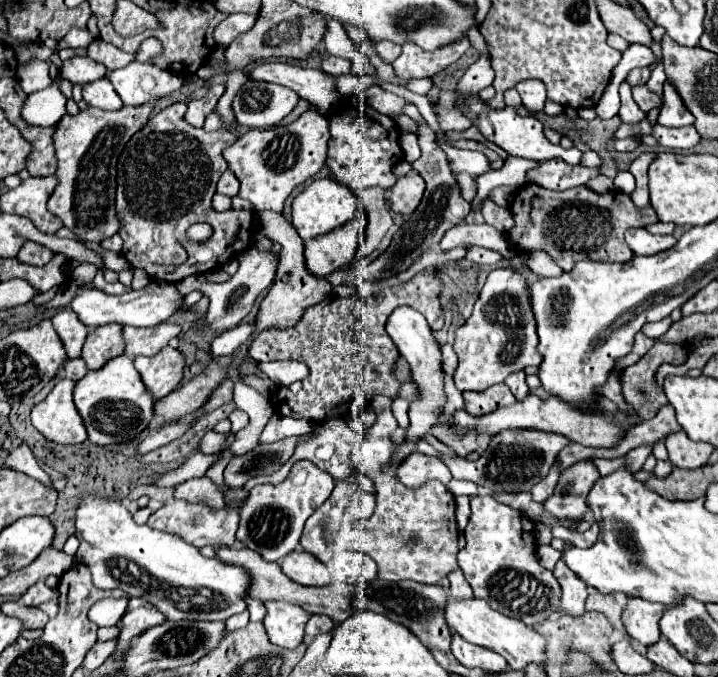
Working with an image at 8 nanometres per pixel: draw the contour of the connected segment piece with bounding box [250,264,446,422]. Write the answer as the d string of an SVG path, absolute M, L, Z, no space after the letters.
M446 264L428 266L414 278L384 288L374 296L330 296L326 302L310 308L298 326L288 328L286 332L276 328L262 332L250 348L250 356L256 362L290 358L302 360L310 370L302 382L294 382L274 392L274 410L282 416L322 422L330 418L348 418L352 404L357 404L359 416L378 394L394 400L400 392L400 384L394 376L400 352L390 336L386 336L386 320L394 308L410 306L426 316L432 330L440 330L444 326L444 314L440 306L440 294L444 288L440 272L444 266Z

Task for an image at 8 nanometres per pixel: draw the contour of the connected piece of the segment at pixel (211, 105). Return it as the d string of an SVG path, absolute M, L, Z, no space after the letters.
M210 86L208 96L188 102L188 110L186 110L186 116L184 116L186 122L192 124L194 128L202 128L206 116L216 108L222 94L224 94L224 86Z

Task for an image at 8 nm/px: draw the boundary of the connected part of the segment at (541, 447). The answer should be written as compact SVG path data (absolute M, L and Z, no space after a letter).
M504 432L502 436L492 438L490 448L476 462L442 454L432 446L428 446L422 452L438 456L450 468L452 476L458 480L472 480L478 486L490 488L494 492L528 492L534 484L538 484L538 480L542 480L548 474L558 452L568 444L570 440L566 436L548 434L548 432Z

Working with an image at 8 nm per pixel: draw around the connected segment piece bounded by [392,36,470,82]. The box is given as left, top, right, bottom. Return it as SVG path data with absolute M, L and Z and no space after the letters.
M464 36L458 42L446 44L438 50L422 50L420 46L406 42L402 54L392 64L394 72L400 80L412 80L412 78L432 78L434 74L446 70L450 64L454 64L466 50L470 48L468 38Z

